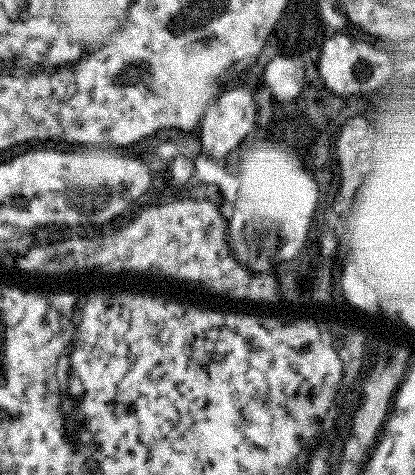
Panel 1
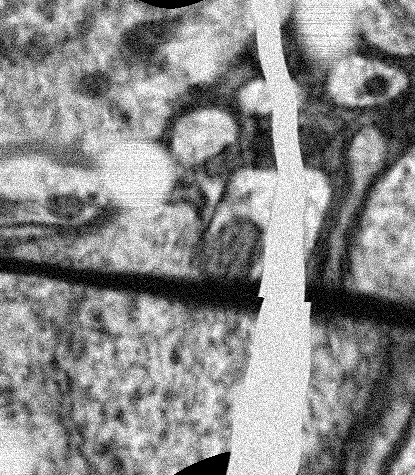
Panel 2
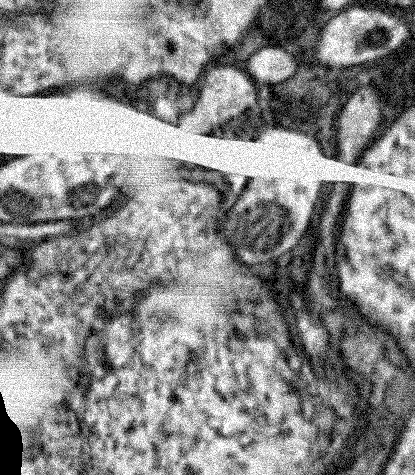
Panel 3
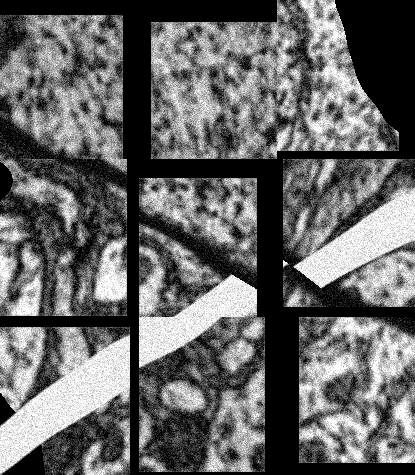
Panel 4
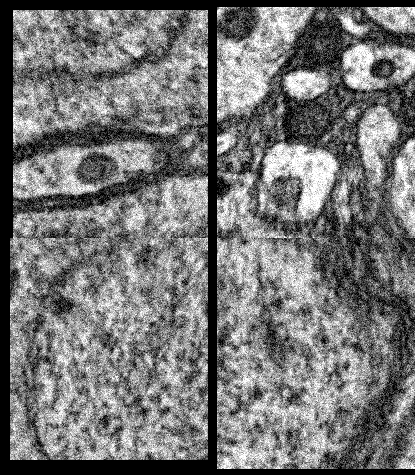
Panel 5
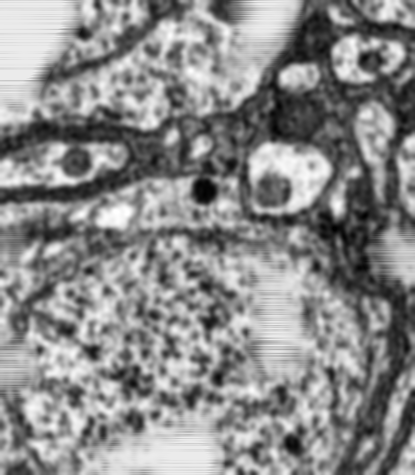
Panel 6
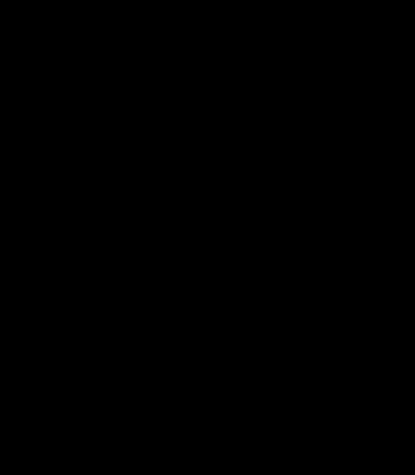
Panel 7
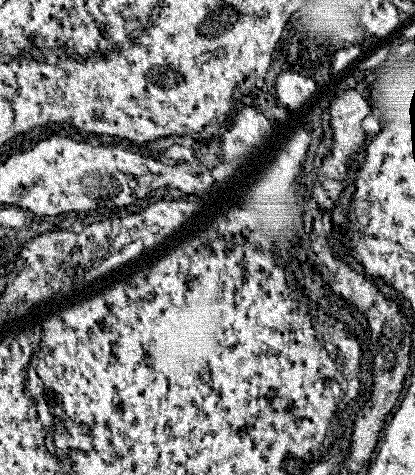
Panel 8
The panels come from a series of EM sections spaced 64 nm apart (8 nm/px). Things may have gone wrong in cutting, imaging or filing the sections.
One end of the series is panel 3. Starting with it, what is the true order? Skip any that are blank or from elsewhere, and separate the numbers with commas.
3, 2, 1, 8, 4, 5, 6

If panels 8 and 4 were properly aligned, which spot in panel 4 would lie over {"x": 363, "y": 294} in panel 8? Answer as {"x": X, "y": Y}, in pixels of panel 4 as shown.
{"x": 29, "y": 177}

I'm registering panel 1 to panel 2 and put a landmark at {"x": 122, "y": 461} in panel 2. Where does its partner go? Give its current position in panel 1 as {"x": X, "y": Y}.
{"x": 133, "y": 451}

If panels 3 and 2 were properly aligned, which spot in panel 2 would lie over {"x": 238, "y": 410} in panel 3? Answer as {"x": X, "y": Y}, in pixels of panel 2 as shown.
{"x": 224, "y": 352}

